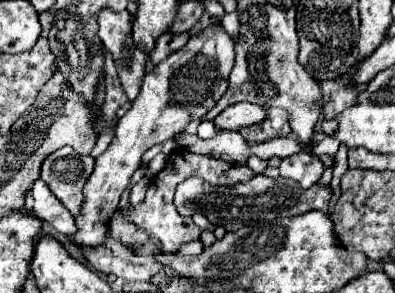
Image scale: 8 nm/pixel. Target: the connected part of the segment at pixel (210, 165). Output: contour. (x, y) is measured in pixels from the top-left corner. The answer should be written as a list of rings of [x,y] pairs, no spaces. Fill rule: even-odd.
[[[176,148],[170,156],[168,156],[168,162],[166,166],[152,178],[150,182],[150,188],[146,192],[146,198],[144,202],[136,204],[136,206],[130,206],[130,208],[120,208],[122,216],[130,222],[134,222],[138,228],[146,230],[148,236],[152,238],[146,246],[138,246],[134,250],[136,256],[150,256],[150,254],[168,254],[168,252],[176,252],[180,248],[182,242],[190,242],[190,240],[196,240],[200,238],[200,228],[194,224],[194,220],[190,216],[180,216],[176,206],[174,206],[174,190],[176,186],[186,180],[188,176],[198,176],[210,184],[218,184],[218,186],[234,186],[238,182],[248,182],[250,178],[254,178],[252,170],[248,166],[236,166],[236,164],[230,164],[222,158],[214,158],[214,156],[204,156],[204,154],[194,154],[186,148]]]

